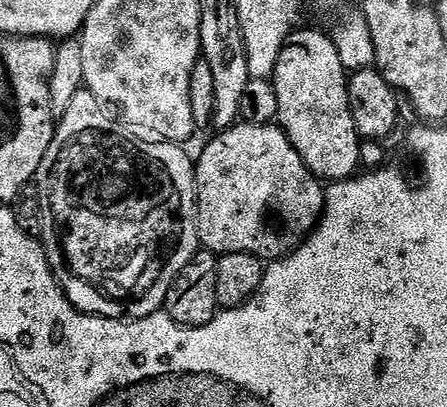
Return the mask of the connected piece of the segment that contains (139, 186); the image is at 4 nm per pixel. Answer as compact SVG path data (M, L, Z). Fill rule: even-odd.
M82 90L73 95L73 100L64 116L57 120L55 137L45 154L45 158L39 167L37 177L38 191L47 192L45 204L49 209L49 223L43 229L42 243L47 250L47 260L55 272L63 293L69 298L69 302L78 310L88 316L107 316L110 320L140 320L160 311L166 305L167 295L181 270L200 251L199 242L199 202L195 195L195 166L192 157L187 157L186 147L166 142L156 142L151 138L144 138L136 134L132 129L124 126L92 92Z

